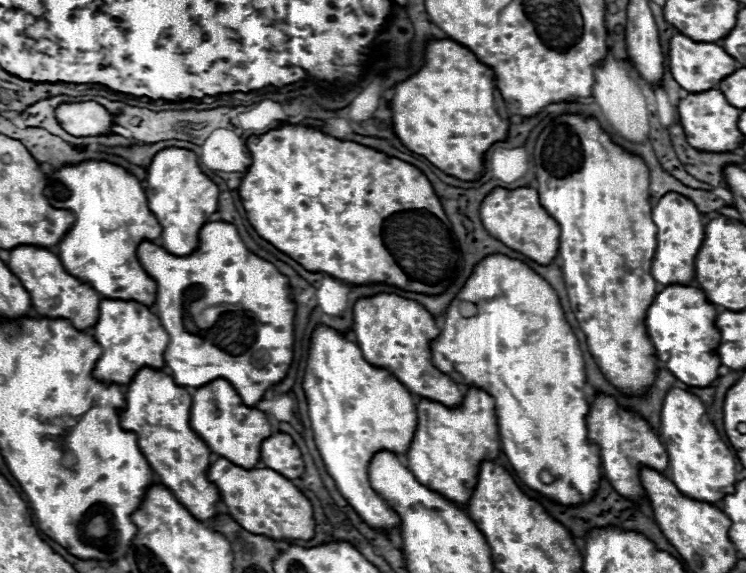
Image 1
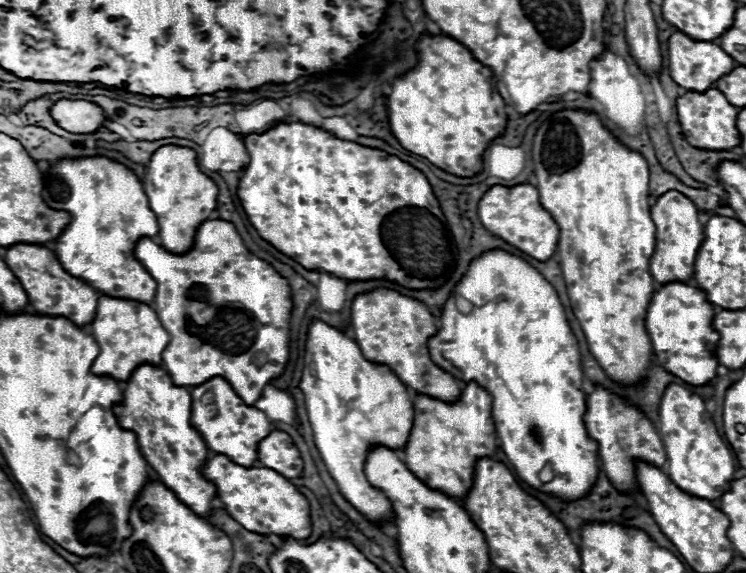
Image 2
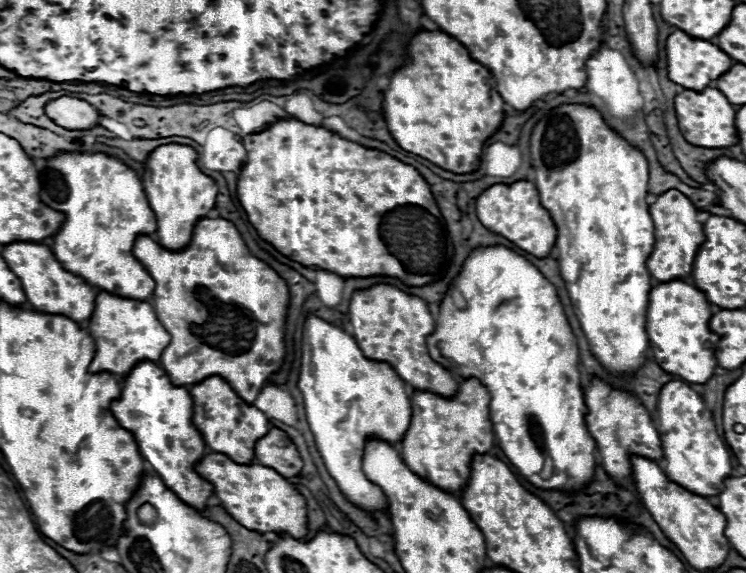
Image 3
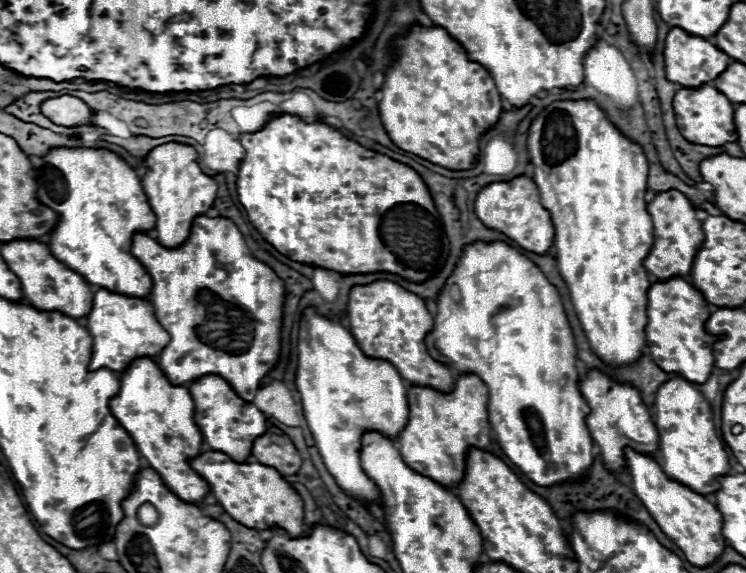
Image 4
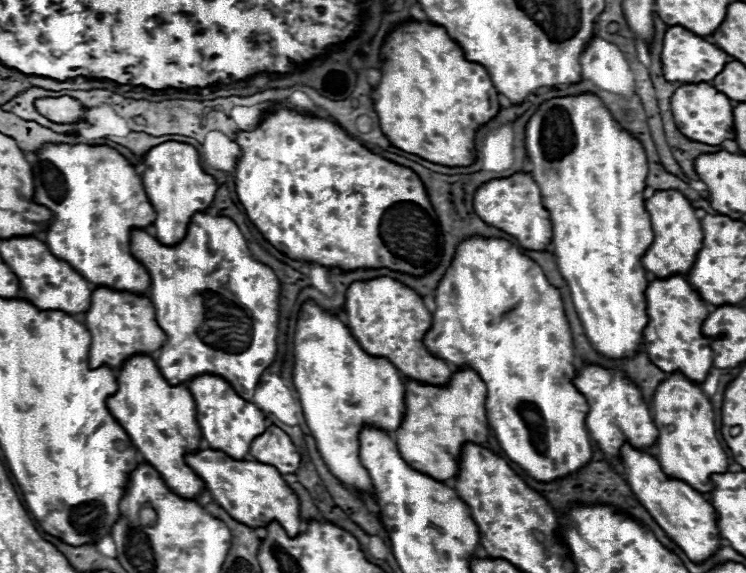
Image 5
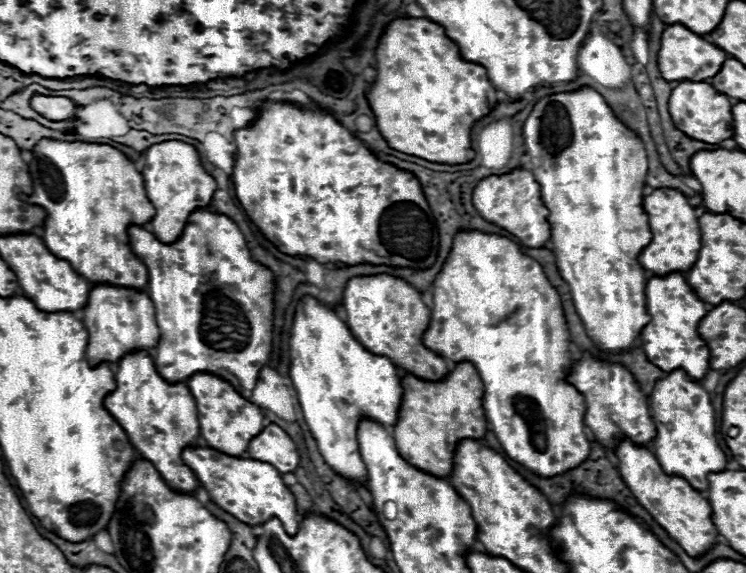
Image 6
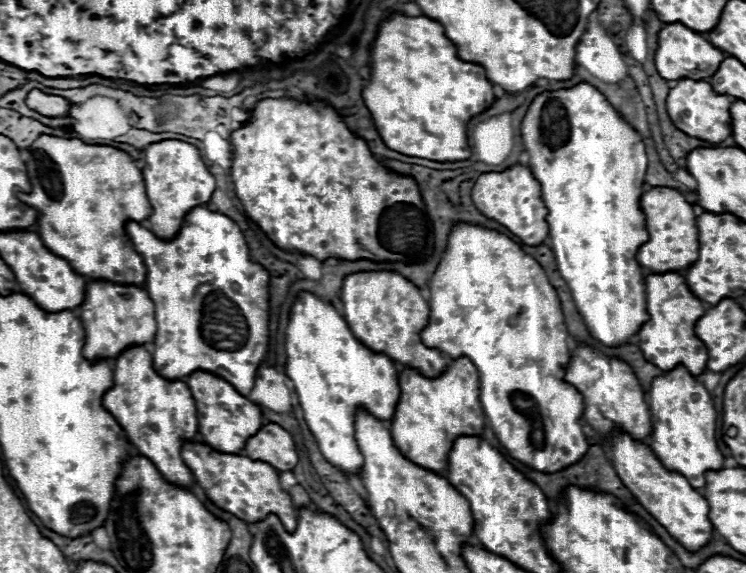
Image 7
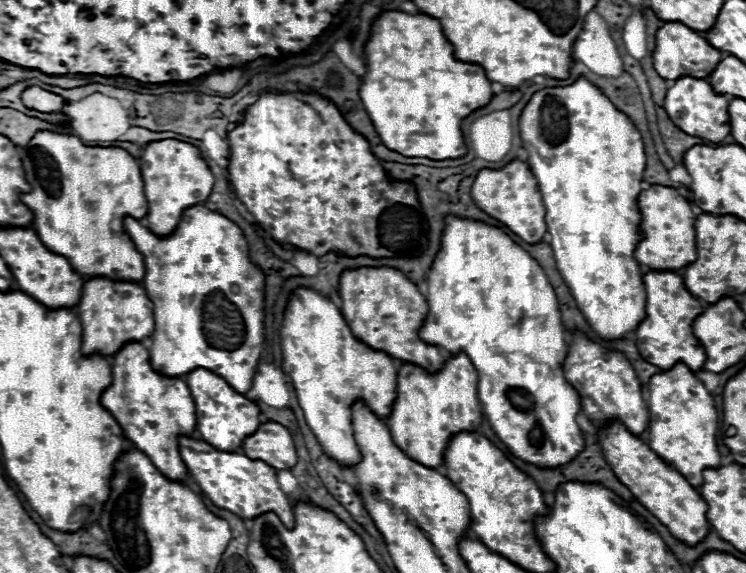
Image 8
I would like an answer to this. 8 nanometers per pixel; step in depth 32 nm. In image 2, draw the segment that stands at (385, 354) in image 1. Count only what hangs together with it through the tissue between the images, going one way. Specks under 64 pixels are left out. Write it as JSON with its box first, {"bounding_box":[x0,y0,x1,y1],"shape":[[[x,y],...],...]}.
{"bounding_box":[352,288,460,402],"shape":[[[388,288],[360,294],[352,302],[352,330],[364,358],[388,366],[416,394],[426,394],[444,402],[456,402],[460,398],[458,382],[430,360],[428,338],[432,338],[438,328],[426,304]]]}

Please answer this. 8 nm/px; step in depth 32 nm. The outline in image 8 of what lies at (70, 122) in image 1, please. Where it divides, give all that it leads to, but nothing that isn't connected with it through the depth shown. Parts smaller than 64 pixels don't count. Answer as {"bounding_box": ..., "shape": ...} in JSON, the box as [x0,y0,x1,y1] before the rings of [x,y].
{"bounding_box":[22,86,66,114],"shape":[[[32,86],[28,88],[24,94],[22,94],[22,102],[32,108],[32,110],[38,110],[38,112],[44,112],[44,114],[52,114],[52,112],[62,112],[66,100],[58,94],[52,94],[52,92],[46,92],[38,86]]]}

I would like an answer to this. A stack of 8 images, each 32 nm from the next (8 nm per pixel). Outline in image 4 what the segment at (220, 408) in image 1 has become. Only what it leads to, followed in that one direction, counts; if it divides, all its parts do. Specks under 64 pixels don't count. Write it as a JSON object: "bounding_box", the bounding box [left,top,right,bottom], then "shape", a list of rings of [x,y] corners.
{"bounding_box":[188,376,268,462],"shape":[[[204,376],[188,386],[194,400],[194,422],[202,432],[204,442],[216,450],[228,454],[236,462],[246,462],[252,454],[252,444],[268,430],[268,418],[252,402],[236,396],[232,386],[220,376]]]}

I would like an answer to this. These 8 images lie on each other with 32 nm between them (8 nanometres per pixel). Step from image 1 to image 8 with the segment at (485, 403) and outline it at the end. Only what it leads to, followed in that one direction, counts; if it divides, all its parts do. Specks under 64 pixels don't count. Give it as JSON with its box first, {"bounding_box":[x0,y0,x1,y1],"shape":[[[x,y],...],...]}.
{"bounding_box":[386,352,482,468],"shape":[[[460,352],[458,356],[452,356],[446,364],[448,370],[440,370],[438,374],[426,374],[422,368],[412,366],[412,364],[402,364],[398,370],[398,398],[396,404],[392,408],[390,418],[386,420],[392,440],[396,442],[396,446],[410,456],[412,460],[420,462],[426,468],[440,468],[444,466],[444,452],[450,444],[450,438],[458,432],[476,432],[482,424],[482,406],[478,400],[478,372],[474,368],[474,364],[468,360],[468,356],[464,352]]]}

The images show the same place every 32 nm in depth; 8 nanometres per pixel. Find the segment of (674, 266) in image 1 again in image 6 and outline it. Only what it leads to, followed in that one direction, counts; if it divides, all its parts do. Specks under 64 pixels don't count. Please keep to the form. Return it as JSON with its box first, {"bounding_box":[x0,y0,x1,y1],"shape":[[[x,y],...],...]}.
{"bounding_box":[638,188,700,276],"shape":[[[660,188],[654,190],[650,196],[644,198],[644,210],[650,220],[652,230],[652,242],[642,250],[638,256],[640,264],[654,272],[656,276],[666,276],[672,272],[686,272],[696,262],[698,250],[700,250],[700,224],[694,214],[694,208],[688,204],[686,196],[672,188]]]}

